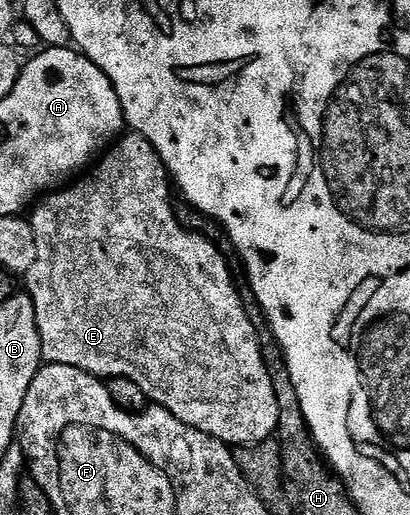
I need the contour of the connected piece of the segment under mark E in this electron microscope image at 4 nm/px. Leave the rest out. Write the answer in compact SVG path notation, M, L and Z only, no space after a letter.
M123 135L97 161L99 164L93 165L95 168L91 176L83 175L81 179L74 182L79 182L79 184L71 183L61 190L51 191L45 198L37 201L36 207L33 209L33 211L35 210L34 216L29 217L36 238L36 262L32 262L32 270L24 273L24 280L26 280L24 292L25 295L32 298L36 310L36 326L40 330L42 359L47 364L76 366L76 370L84 370L99 378L111 376L132 378L132 382L136 382L136 386L140 386L140 390L144 390L147 401L151 405L168 410L180 422L184 422L225 444L241 446L269 440L277 433L278 419L280 418L276 390L272 386L268 366L262 357L263 341L258 341L258 332L254 329L254 324L250 321L245 306L242 305L242 296L234 289L230 268L226 265L225 258L222 257L223 249L210 241L207 236L202 235L201 232L184 226L179 217L179 221L174 217L174 208L170 205L172 181L160 154L143 136L129 135Z

